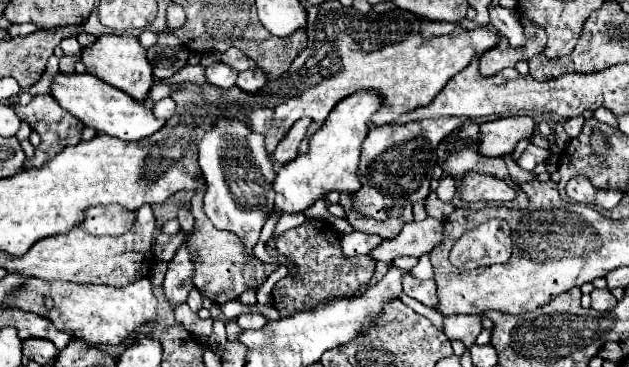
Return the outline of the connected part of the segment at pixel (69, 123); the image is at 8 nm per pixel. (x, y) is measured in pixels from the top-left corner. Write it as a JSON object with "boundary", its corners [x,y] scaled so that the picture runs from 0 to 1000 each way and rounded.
{"boundary":[[[78,256],[59,262],[43,289],[27,289],[27,311],[40,327],[52,354],[65,365],[65,392],[56,403],[52,431],[43,431],[37,447],[40,463],[65,452],[72,436],[84,431],[97,414],[97,403],[126,392],[132,365],[132,338],[107,311]]]}

